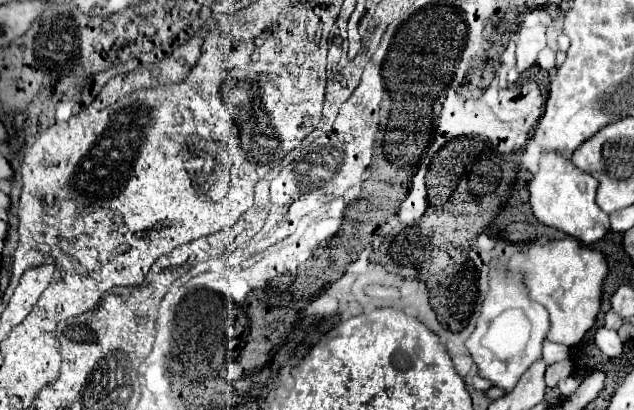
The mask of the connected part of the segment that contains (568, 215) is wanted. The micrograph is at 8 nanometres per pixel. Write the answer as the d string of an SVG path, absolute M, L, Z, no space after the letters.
M544 152L540 158L540 170L534 174L534 178L528 184L530 190L530 206L534 210L534 216L576 240L582 244L594 244L600 238L606 236L610 230L610 218L606 212L602 212L594 200L598 188L598 180L590 174L578 170L568 158L558 156L558 152Z

